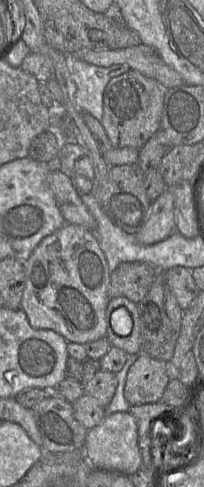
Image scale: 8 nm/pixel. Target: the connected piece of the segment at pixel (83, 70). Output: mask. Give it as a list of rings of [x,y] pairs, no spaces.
[[[66,55],[66,64],[76,85],[75,102],[82,112],[87,112],[101,121],[103,116],[104,89],[113,77],[131,69],[128,64],[101,67]]]

